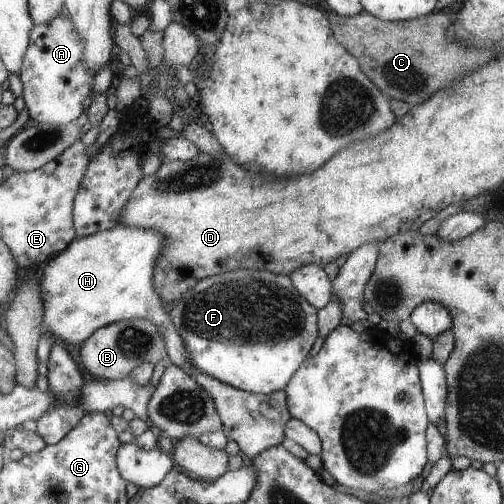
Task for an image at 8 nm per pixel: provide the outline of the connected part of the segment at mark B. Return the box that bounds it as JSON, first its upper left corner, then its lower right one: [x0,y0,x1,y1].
[80,319,168,379]

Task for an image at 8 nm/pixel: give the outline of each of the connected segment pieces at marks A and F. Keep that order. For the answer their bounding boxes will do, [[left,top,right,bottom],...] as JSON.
[[20,17,92,125],[170,270,319,394]]

